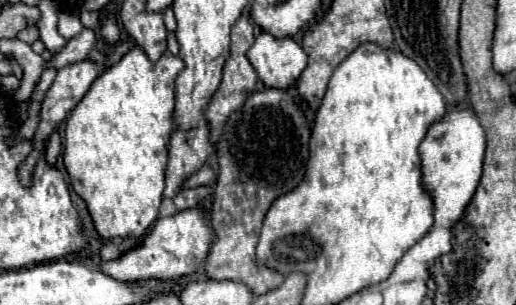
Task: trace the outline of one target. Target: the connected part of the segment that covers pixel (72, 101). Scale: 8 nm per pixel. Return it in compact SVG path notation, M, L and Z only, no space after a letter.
M82 59L82 61L78 61L78 63L70 63L70 65L62 67L62 69L58 71L58 75L56 75L56 79L54 79L52 87L48 89L48 93L46 93L46 97L44 97L44 103L42 103L42 111L40 111L42 121L40 121L40 127L38 127L38 131L36 131L36 135L34 135L36 151L30 153L30 157L24 161L24 165L22 165L22 169L20 169L20 179L22 179L24 185L30 185L32 171L34 171L34 163L36 163L36 159L38 159L40 149L42 149L44 143L48 141L50 133L60 125L60 121L68 115L68 111L72 111L72 109L80 103L80 99L86 95L86 91L90 89L90 85L92 85L100 75L102 75L104 69L106 69L106 67L104 67L102 63L98 63L98 61Z

